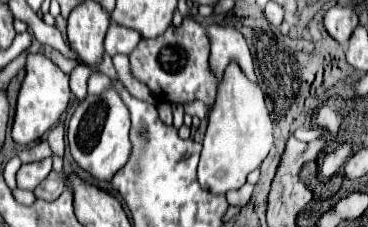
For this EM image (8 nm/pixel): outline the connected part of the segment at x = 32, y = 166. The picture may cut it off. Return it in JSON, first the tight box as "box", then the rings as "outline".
{"box":[17,159,51,189],"outline":[[[43,159],[39,163],[23,163],[17,171],[17,187],[31,189],[37,187],[51,171],[51,159]]]}

